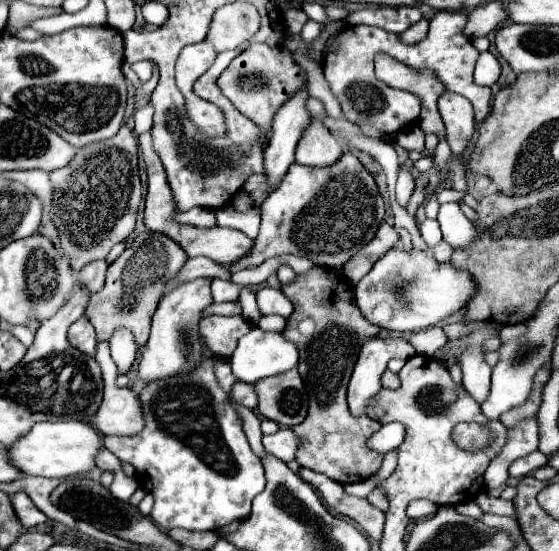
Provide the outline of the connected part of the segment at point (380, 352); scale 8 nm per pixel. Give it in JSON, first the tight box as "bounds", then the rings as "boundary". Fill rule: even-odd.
{"bounds":[347,337,415,417],"boundary":[[[373,337],[365,341],[359,359],[355,363],[349,389],[347,389],[347,401],[351,415],[361,417],[367,411],[367,403],[371,397],[375,397],[381,391],[381,375],[387,369],[389,359],[409,359],[415,355],[415,349],[403,341],[403,339],[381,339]]]}

